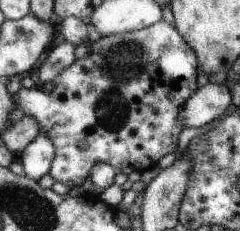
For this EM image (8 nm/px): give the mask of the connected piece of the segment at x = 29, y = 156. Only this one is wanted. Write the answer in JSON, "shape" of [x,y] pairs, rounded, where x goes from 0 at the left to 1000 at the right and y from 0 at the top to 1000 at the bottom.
{"shape":[[[163,576],[75,675],[117,766],[163,779],[208,745],[213,714],[238,667],[221,602],[188,576]]]}

